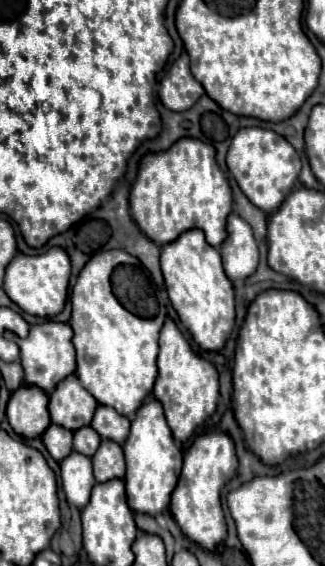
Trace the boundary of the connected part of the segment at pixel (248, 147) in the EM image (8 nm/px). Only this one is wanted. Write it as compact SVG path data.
M259 126L251 128L241 128L227 152L227 168L231 176L237 180L239 188L243 194L263 212L271 214L279 208L281 200L289 194L293 184L297 182L299 170L301 170L301 160L295 148L277 132L265 130Z

